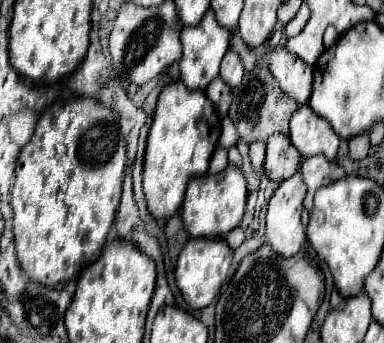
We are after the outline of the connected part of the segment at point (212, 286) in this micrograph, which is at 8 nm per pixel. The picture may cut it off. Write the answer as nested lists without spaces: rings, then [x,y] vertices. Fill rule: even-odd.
[[[190,239],[186,243],[186,247],[178,257],[174,275],[182,297],[192,309],[204,309],[214,301],[230,269],[230,261],[232,261],[232,249],[224,239]]]

